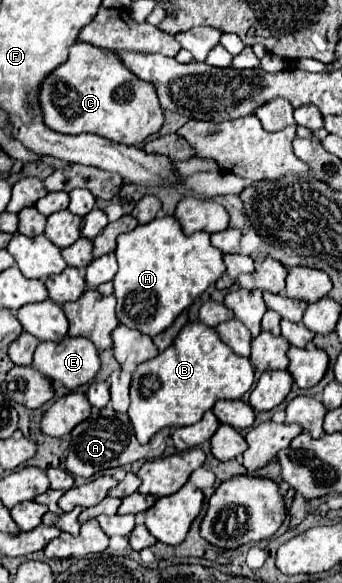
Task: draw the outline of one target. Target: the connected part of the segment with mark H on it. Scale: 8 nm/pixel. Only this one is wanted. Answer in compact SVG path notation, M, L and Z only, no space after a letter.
M161 216L161 218L151 220L149 224L137 226L129 234L119 234L115 254L117 254L117 262L119 262L119 270L113 278L113 284L115 284L113 294L117 298L117 318L123 326L135 328L135 330L147 334L149 338L155 338L157 334L167 330L173 324L173 320L187 306L191 306L193 300L199 298L225 272L223 252L217 250L215 246L211 246L209 234L195 232L191 236L185 236L179 222L173 216Z

